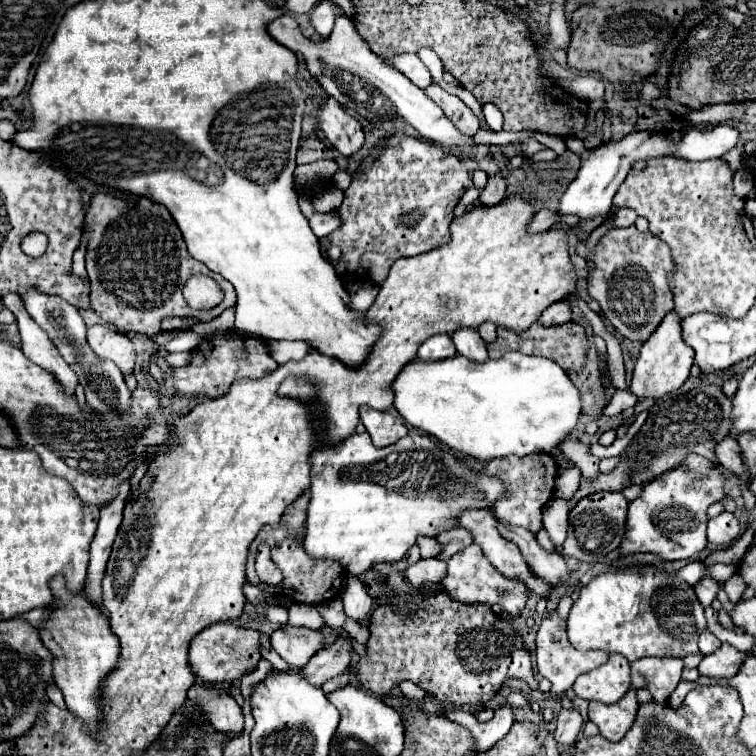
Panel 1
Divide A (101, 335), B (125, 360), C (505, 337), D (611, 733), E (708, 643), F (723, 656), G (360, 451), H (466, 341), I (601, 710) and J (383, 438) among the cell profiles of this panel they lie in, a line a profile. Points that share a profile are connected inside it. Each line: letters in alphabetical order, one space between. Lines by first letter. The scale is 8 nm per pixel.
A B
C
D I
E
F
G
H
J

